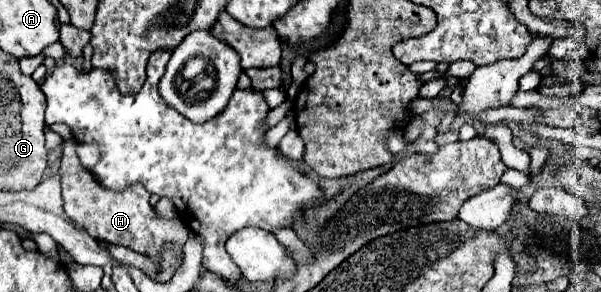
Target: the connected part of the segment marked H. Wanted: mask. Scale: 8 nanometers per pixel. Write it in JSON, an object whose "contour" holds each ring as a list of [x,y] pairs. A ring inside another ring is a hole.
{"contour":[[[65,140],[63,142],[63,156],[61,156],[61,186],[63,186],[63,202],[65,202],[65,214],[79,224],[91,238],[107,240],[111,244],[121,244],[125,248],[131,248],[147,258],[151,258],[157,266],[157,272],[163,272],[163,252],[161,246],[173,244],[173,254],[177,258],[183,258],[183,244],[189,238],[189,228],[183,220],[175,218],[161,218],[155,214],[153,206],[149,204],[149,192],[145,188],[127,188],[127,192],[107,192],[99,186],[99,182],[91,176],[89,170],[85,170],[79,164],[79,158],[75,154],[75,142]]]}

